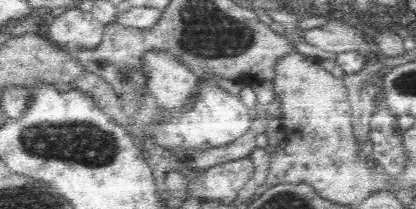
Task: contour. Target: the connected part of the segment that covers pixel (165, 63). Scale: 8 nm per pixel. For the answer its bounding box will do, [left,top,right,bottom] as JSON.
[141,50,198,111]

